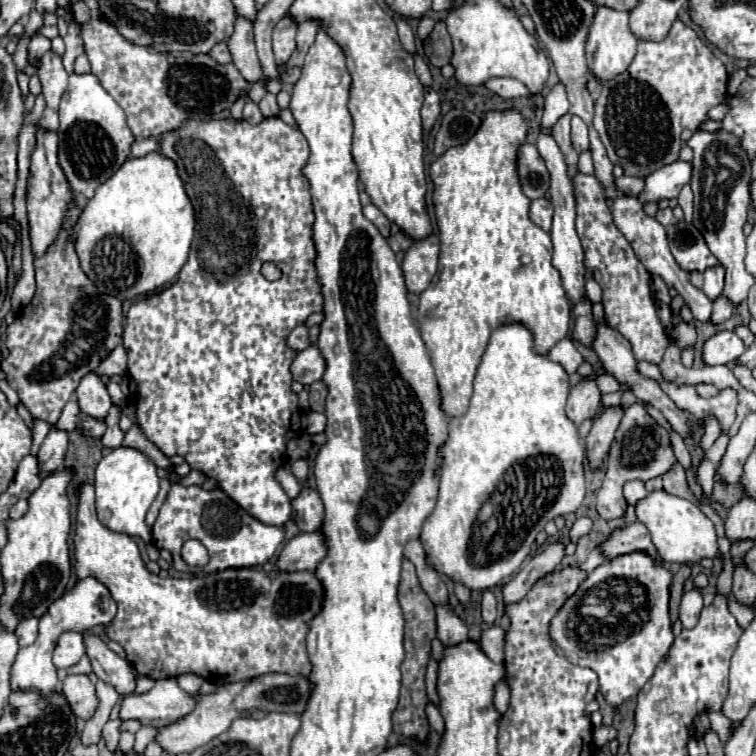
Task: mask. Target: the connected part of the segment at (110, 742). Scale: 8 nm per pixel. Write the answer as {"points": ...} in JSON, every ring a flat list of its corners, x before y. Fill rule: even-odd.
{"points":[[116,717,116,719,110,719,110,721,104,725,104,729,102,729,102,739,106,741,106,747,108,747,110,751,114,751,116,745,118,745,120,725,122,725,122,719]]}

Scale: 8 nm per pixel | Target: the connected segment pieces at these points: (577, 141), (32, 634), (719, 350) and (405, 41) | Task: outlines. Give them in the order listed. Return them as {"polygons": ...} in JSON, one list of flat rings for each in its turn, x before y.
{"polygons":[[[572,115,572,145,574,145,574,149,576,149,578,153,590,147,588,127,586,127,586,123,584,123,580,117,576,117,576,115]],[[36,617,22,619,16,627,16,637,18,637,20,647,26,647,26,645,34,643,36,637,38,637,38,619]],[[724,330,716,333,704,345,704,363,706,365,722,365,738,359,744,353,744,343,733,330]],[[396,17,396,25,398,25,398,37,400,37,404,49,408,53,414,53,414,33,412,33,408,21,402,19,402,17]]]}

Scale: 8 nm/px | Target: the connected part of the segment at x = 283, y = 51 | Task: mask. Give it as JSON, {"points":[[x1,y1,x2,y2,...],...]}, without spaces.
{"points":[[284,17,276,23,274,31,272,31,272,45,274,45,274,57,276,63,286,63,290,59,290,55,296,49,296,31,298,31,298,23,292,17]]}

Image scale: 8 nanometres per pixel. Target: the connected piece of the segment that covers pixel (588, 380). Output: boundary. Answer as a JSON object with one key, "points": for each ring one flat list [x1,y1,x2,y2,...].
{"points":[[596,369,592,375,584,377,580,383,576,383,570,389,570,397,566,403,566,415,576,425,580,425,586,419,592,419,598,413,600,403,602,403,602,393,596,385,596,377,600,377,604,373,606,373,604,369]]}

